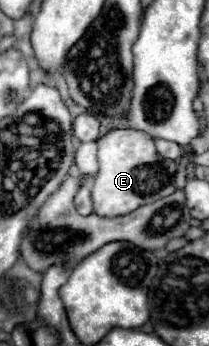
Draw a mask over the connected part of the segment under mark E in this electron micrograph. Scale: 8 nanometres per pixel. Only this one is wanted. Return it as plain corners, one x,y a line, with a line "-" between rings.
114,129
106,133
104,137
98,139
98,163
100,169
94,177
92,185
92,201
94,201
94,213
102,217
118,217
118,215
128,215
130,211
142,207
144,203
154,203
166,195
172,195
176,187
172,189
172,177
176,175
178,161
164,159
154,145
154,139
146,135
144,131
134,131
134,129

